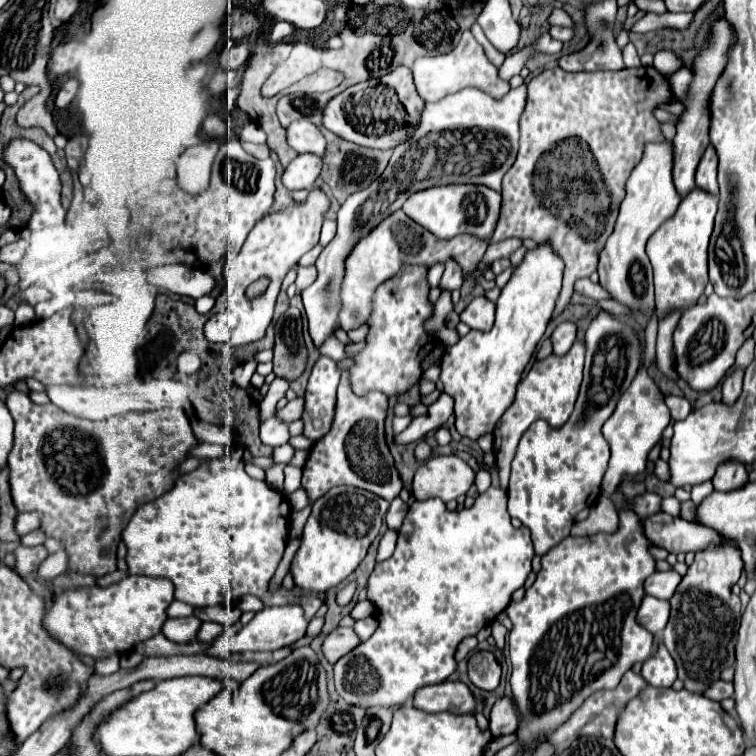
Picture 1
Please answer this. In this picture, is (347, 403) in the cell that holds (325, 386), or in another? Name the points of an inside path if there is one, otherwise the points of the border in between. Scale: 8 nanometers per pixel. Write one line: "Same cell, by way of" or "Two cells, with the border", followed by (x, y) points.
Two cells, with the border (313, 442), (321, 439), (321, 436), (324, 436), (325, 432), (329, 430), (333, 419), (333, 408), (336, 406), (337, 388), (341, 381), (341, 373)

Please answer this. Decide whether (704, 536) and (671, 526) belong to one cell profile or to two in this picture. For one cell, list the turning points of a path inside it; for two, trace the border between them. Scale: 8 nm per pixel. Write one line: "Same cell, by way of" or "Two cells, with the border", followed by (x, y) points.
Same cell, by way of (686, 530)

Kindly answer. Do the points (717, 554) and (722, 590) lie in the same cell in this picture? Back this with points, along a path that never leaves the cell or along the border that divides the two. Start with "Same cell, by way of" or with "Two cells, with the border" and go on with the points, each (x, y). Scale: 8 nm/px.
Same cell, by way of (718, 573)

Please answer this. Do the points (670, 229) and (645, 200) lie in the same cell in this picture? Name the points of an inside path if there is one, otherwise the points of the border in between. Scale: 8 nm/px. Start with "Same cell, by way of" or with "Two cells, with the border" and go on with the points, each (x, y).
Two cells, with the border (655, 307), (653, 267), (646, 251), (647, 242), (660, 228), (660, 225), (674, 215), (683, 198)

